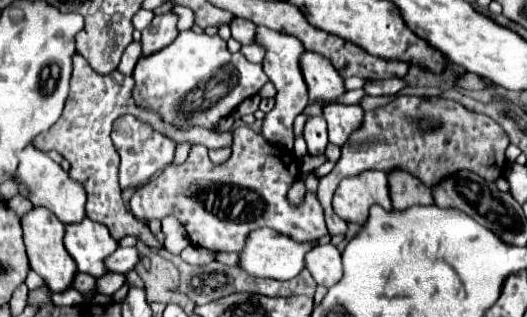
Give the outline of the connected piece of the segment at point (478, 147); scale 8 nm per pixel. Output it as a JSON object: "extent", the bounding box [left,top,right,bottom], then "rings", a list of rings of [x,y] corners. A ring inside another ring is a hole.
{"extent":[318,96,508,234],"rings":[[[396,96],[388,106],[366,112],[362,128],[358,128],[342,146],[342,156],[334,170],[320,178],[318,200],[326,214],[328,232],[344,234],[348,230],[346,220],[332,210],[332,194],[342,178],[350,178],[368,170],[382,170],[386,174],[392,170],[404,170],[432,188],[436,182],[448,178],[448,174],[470,170],[490,182],[496,182],[506,170],[504,152],[508,144],[508,134],[498,122],[494,122],[490,116],[470,112],[454,100],[432,98],[432,102],[422,102],[420,96]],[[420,120],[430,120],[434,126],[422,128]]]}

